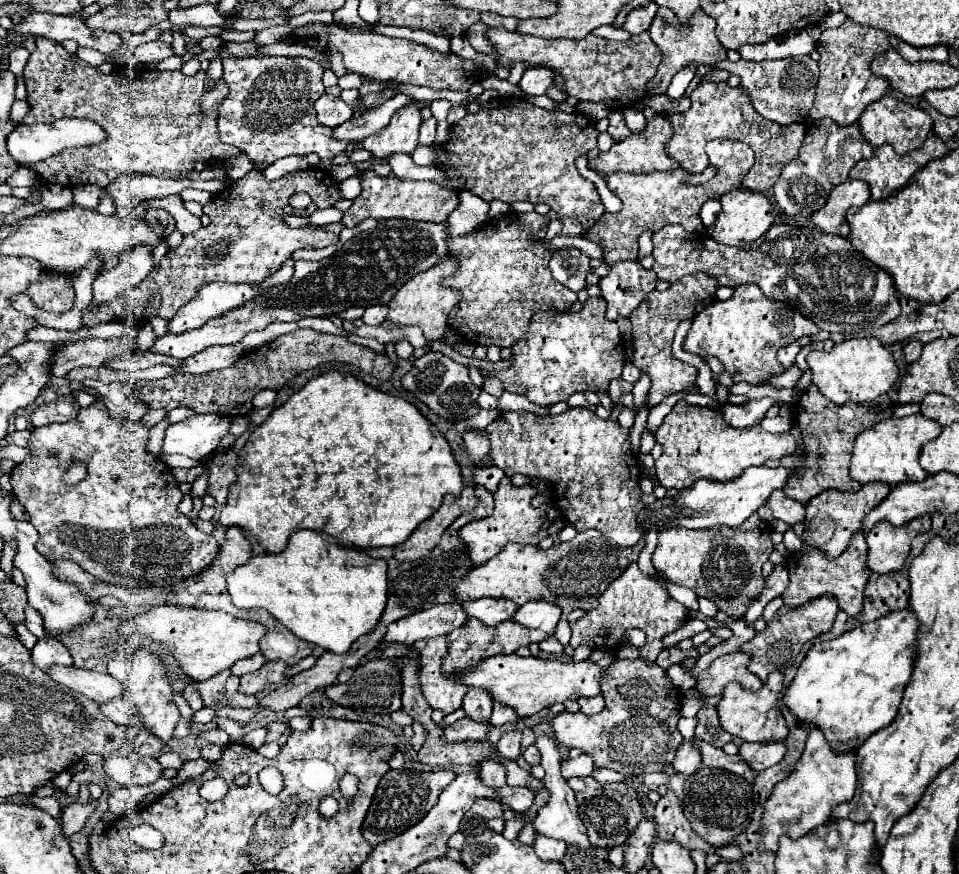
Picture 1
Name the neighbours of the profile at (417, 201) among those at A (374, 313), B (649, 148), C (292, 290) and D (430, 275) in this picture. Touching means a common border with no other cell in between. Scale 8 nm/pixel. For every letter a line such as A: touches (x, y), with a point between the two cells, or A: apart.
A: apart
B: apart
C: touches (412, 220)
D: apart

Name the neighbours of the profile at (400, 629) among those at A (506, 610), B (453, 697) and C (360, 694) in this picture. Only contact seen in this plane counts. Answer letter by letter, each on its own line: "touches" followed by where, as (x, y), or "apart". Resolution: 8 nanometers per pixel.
A: touches (463, 610)
B: touches (427, 638)
C: touches (399, 644)

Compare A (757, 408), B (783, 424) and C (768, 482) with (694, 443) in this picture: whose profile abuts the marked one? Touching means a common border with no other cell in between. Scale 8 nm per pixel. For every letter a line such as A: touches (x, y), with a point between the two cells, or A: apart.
A: touches (733, 426)
B: touches (772, 432)
C: touches (720, 481)

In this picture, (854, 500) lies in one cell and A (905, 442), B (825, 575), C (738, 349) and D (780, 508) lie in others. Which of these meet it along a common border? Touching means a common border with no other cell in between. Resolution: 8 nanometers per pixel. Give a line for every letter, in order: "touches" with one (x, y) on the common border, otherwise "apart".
A: touches (878, 481)
B: touches (826, 553)
C: apart
D: touches (805, 512)

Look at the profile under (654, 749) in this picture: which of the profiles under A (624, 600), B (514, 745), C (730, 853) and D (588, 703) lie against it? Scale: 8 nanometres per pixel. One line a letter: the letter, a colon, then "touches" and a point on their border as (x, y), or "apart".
A: touches (646, 661)
B: apart
C: apart
D: touches (597, 712)

